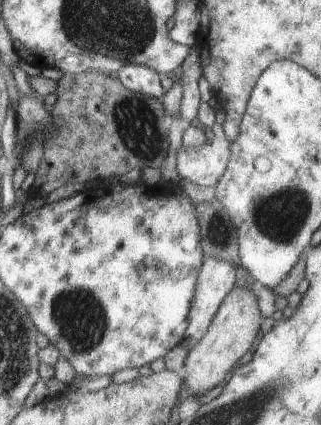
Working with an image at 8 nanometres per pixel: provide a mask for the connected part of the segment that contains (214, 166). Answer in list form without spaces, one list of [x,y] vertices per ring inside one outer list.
[[[215,123],[213,125],[214,138],[211,143],[205,143],[201,146],[187,146],[182,143],[177,151],[177,170],[181,178],[188,179],[200,187],[214,187],[220,178],[224,175],[229,157],[231,154],[230,142],[225,134],[223,125]]]

